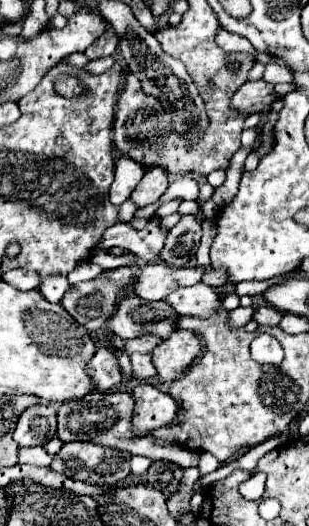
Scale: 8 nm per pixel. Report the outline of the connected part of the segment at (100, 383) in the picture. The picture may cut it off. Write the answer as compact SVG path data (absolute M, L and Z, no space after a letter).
M99 347L95 357L87 365L87 375L95 381L99 391L109 391L123 379L121 367L117 363L117 353L113 347Z

